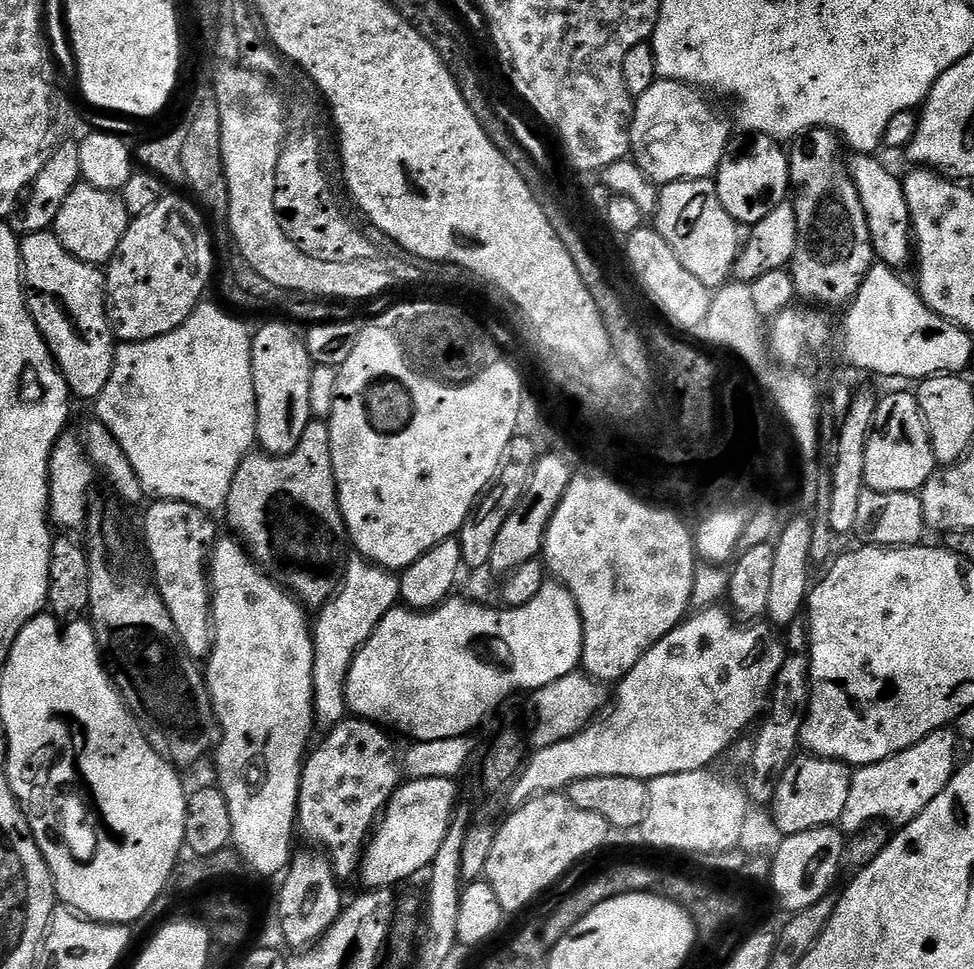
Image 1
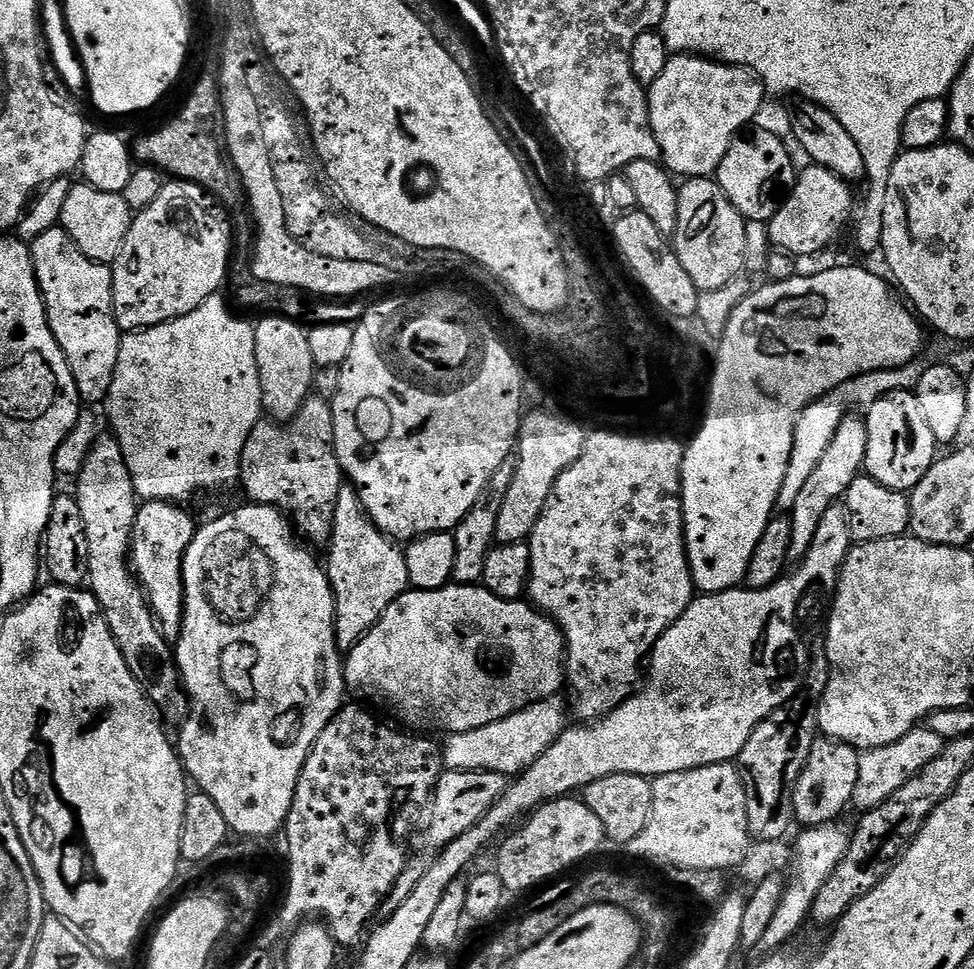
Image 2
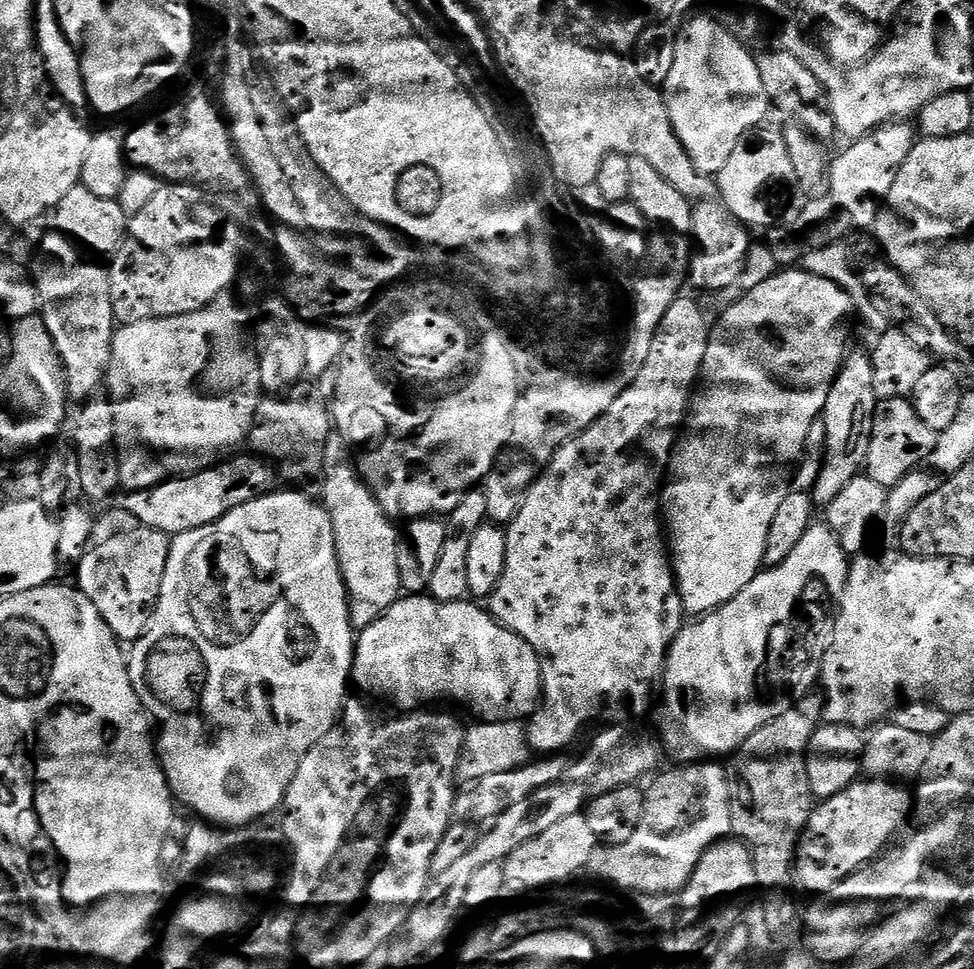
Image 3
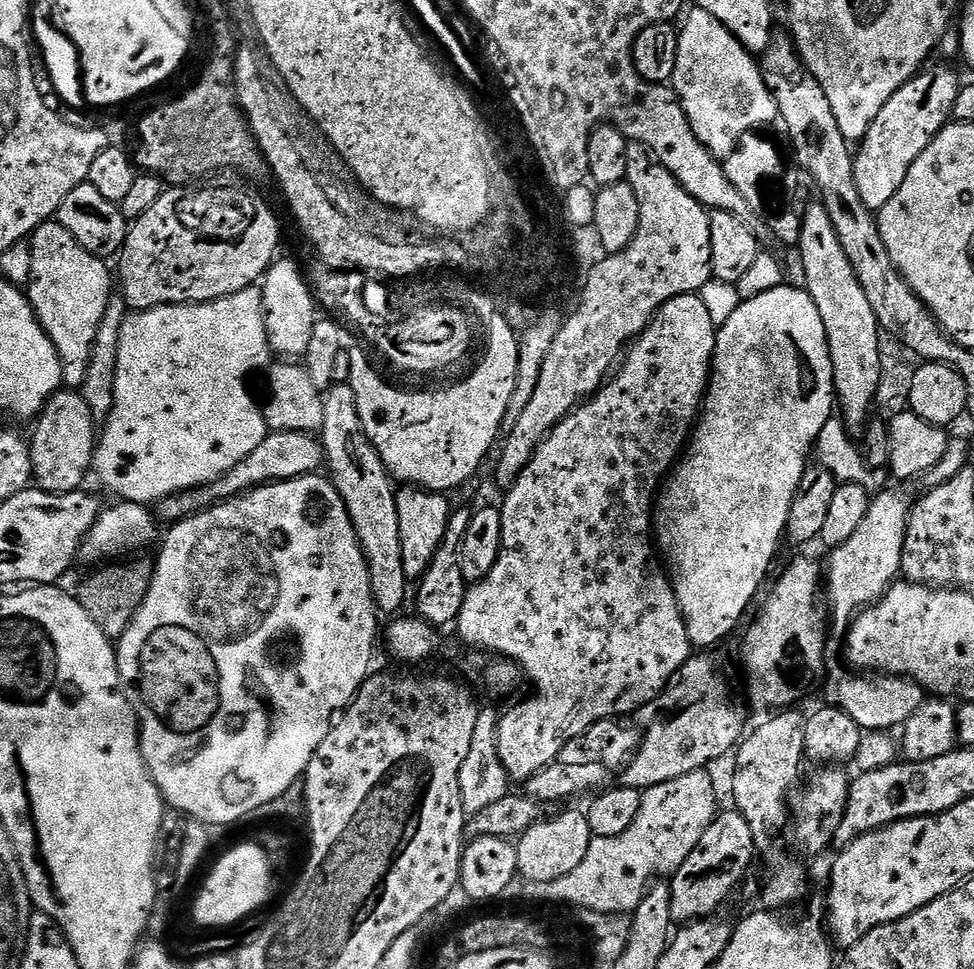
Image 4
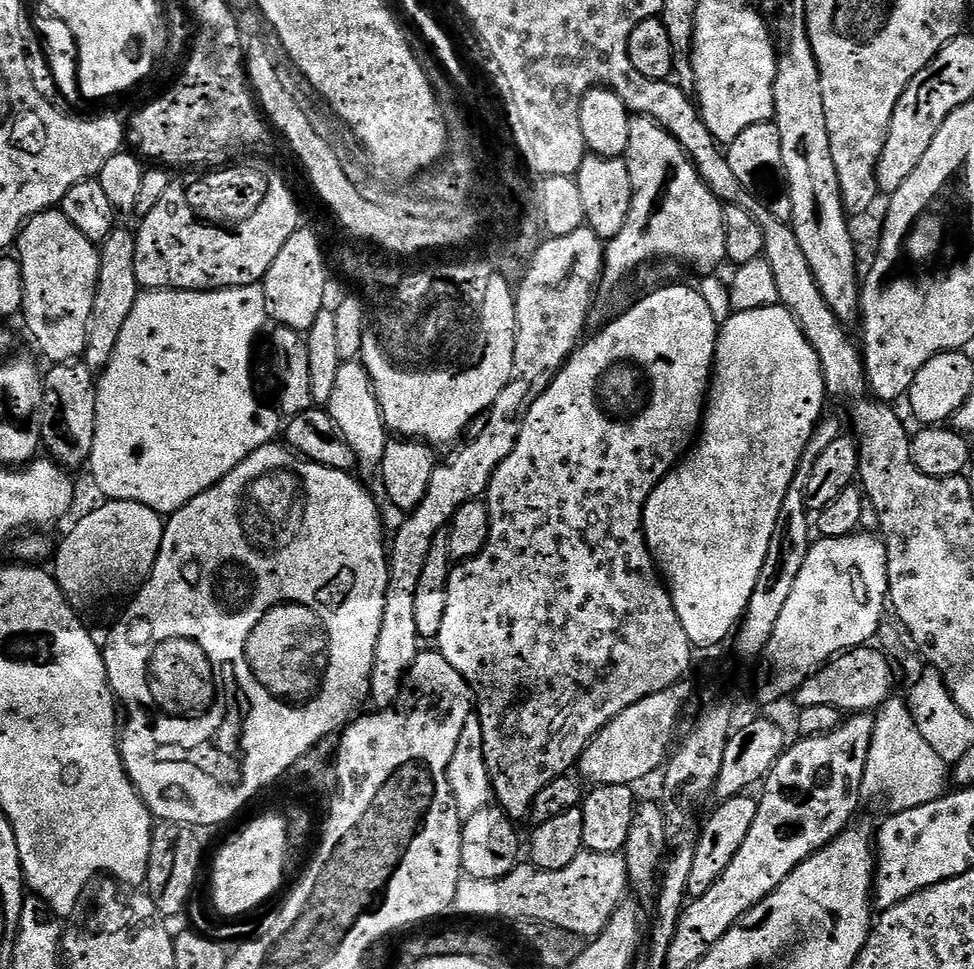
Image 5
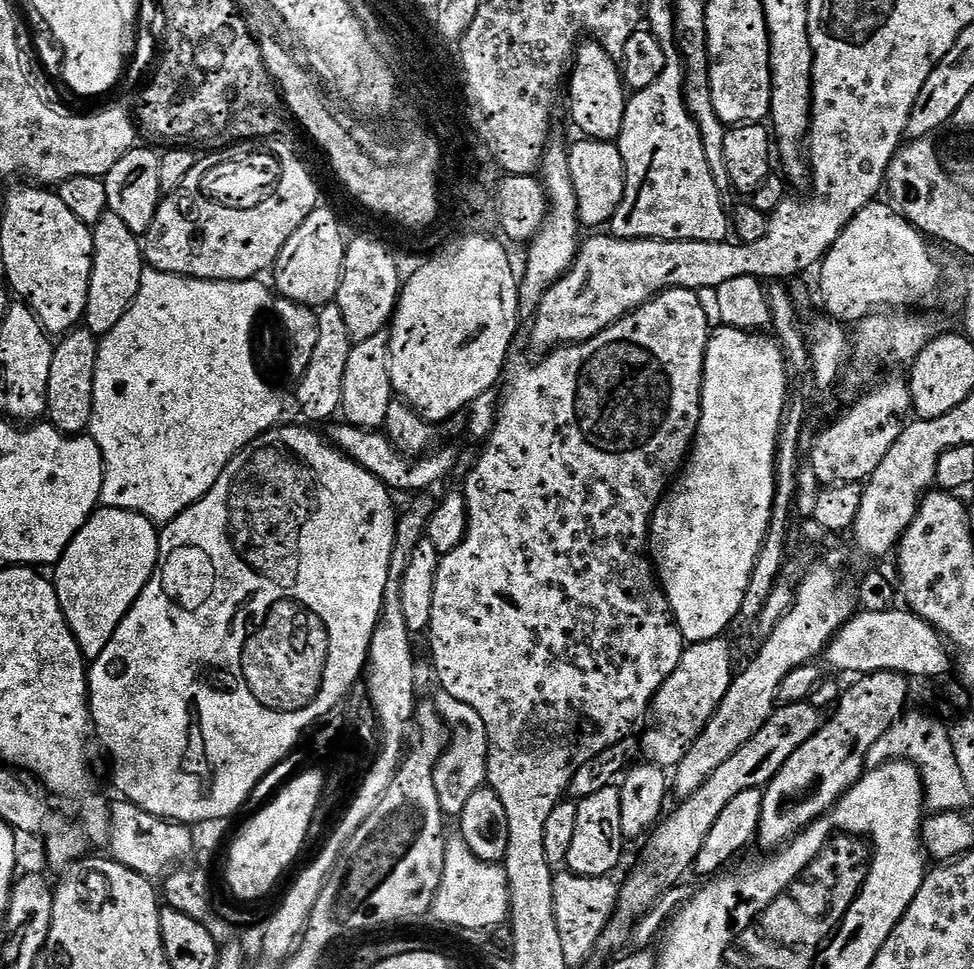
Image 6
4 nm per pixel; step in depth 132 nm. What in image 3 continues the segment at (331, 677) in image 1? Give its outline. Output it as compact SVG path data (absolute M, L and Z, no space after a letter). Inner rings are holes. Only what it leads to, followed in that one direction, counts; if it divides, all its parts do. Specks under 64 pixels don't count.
M336 438L329 440L327 446L322 477L322 503L334 522L340 567L344 569L350 593L352 626L353 629L363 630L378 622L381 614L397 604L405 591L404 572L400 569L402 532L396 529L399 527L392 517L382 510L378 498L372 493L372 487L360 475L359 467L353 461L352 464L348 461L349 449Z

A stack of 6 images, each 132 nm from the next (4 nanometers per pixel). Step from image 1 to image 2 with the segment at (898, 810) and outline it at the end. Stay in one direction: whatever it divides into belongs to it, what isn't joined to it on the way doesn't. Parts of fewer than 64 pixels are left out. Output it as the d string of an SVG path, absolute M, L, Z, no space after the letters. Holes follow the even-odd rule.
M918 726L890 746L871 748L860 755L858 781L854 788L851 805L860 812L877 808L886 798L900 790L910 778L921 772L926 765L937 758L946 741L927 726Z

